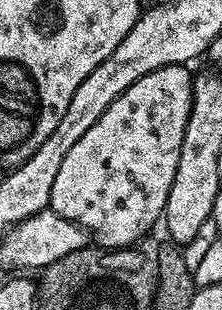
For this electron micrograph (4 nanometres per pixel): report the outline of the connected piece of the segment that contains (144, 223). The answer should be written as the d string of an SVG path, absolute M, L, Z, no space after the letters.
M177 65L160 67L156 71L150 71L146 76L136 80L131 84L104 112L99 116L97 123L91 125L82 138L74 144L74 148L66 154L62 159L62 164L58 168L58 176L54 179L54 186L50 188L49 207L58 216L62 216L67 222L78 224L87 230L91 241L100 248L121 248L131 247L133 244L139 243L149 232L148 229L152 225L161 221L164 205L170 196L170 188L174 184L174 172L178 172L178 156L182 152L182 136L186 132L186 124L188 117L192 111L192 80L193 71L187 65Z

